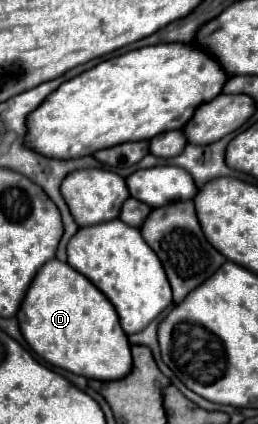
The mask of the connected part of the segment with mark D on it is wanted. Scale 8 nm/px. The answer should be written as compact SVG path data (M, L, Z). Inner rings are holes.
M57 259L47 261L41 267L41 271L37 271L37 275L33 277L25 293L25 299L17 311L17 321L25 341L39 357L77 375L99 381L115 381L117 377L125 377L125 373L129 373L129 365L133 365L127 335L123 333L117 321L117 313L111 301L107 301L107 297L91 281L87 281L87 277L83 277L71 265L61 263Z

